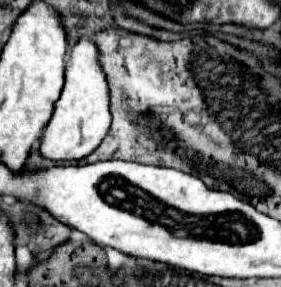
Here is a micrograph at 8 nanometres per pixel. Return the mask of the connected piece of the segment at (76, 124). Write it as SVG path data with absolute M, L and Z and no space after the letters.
M81 40L71 46L71 64L65 76L65 88L55 102L51 122L45 126L41 136L41 156L47 160L83 160L87 158L105 138L111 112L109 112L109 88L101 64L97 60L97 48L91 40Z

